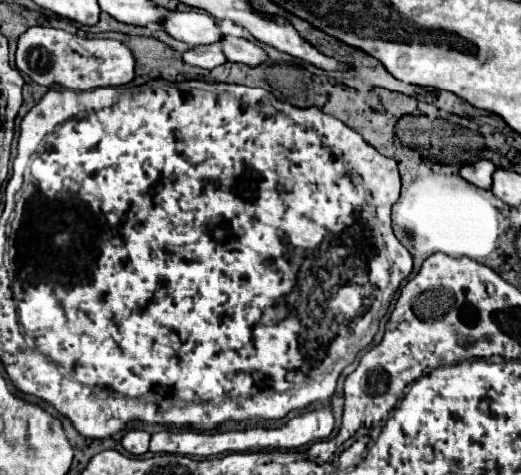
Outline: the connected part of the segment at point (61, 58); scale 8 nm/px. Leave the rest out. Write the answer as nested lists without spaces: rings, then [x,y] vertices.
[[[30,27],[18,39],[16,67],[34,83],[44,87],[62,87],[88,91],[96,87],[118,87],[134,79],[134,57],[120,41],[110,39],[80,39],[52,27]]]

